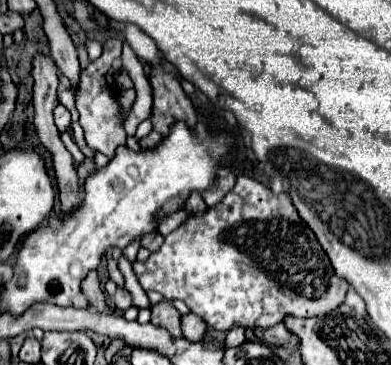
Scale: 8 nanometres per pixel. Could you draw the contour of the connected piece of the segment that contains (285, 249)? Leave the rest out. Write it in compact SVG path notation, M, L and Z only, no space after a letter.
M237 176L237 182L235 186L231 188L231 192L225 194L225 198L215 204L213 208L207 208L205 214L201 216L189 216L179 228L175 228L171 234L165 236L161 248L157 252L153 252L145 262L139 262L135 260L133 262L133 272L139 280L139 284L143 286L143 290L155 290L155 292L161 292L169 302L173 300L183 300L193 314L201 316L209 328L215 328L215 330L231 330L235 326L243 326L243 328L269 328L269 326L275 326L277 322L283 320L283 316L299 316L299 318L311 318L311 316L323 316L331 310L335 310L339 304L343 304L345 300L345 294L347 294L347 280L335 276L333 268L331 268L331 262L327 260L327 254L323 252L323 248L319 246L319 242L315 240L315 234L311 232L311 228L307 228L307 224L303 224L303 220L297 216L295 212L295 206L291 204L291 198L281 192L279 196L273 194L267 186L263 186L261 182L253 180L253 178L247 178L247 176Z

